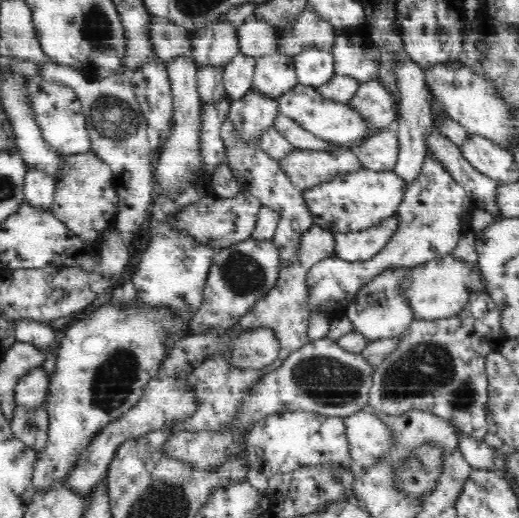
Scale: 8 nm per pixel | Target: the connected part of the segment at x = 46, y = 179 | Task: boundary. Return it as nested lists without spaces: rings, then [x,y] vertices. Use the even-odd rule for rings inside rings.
[[[29,166],[23,189],[26,201],[36,208],[48,209],[55,194],[55,182],[52,176]]]

